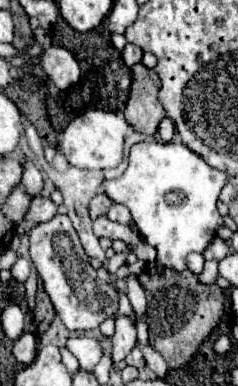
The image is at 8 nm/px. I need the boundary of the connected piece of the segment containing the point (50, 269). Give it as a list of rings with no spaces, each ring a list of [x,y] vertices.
[[[56,214],[48,222],[38,222],[32,230],[28,230],[28,238],[30,256],[40,278],[44,280],[44,290],[70,332],[96,330],[108,316],[116,314],[118,294],[110,284],[102,282],[90,266],[90,258],[86,256],[68,214]]]

